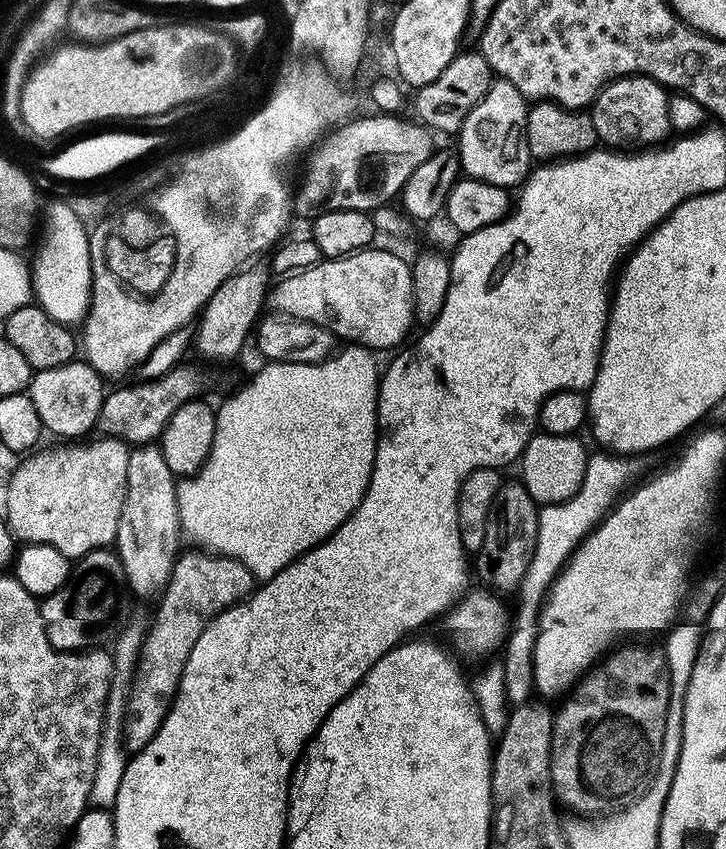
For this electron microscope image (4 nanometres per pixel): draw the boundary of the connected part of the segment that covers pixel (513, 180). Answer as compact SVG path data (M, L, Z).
M499 78L491 81L488 93L469 110L458 133L458 161L465 177L507 190L515 189L527 177L534 164L526 138L529 107L529 101L510 81Z

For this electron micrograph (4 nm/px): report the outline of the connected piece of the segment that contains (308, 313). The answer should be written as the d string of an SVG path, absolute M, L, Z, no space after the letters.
M376 247L349 256L324 258L310 270L283 277L280 285L271 289L270 304L285 316L313 320L352 346L377 350L403 345L408 331L414 328L412 270L409 261L398 253Z

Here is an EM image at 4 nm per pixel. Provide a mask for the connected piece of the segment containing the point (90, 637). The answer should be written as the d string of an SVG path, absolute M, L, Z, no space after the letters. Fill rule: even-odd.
M111 547L99 548L79 557L71 569L68 581L54 594L40 600L40 613L46 638L60 652L100 650L111 645L124 631L124 616L132 612L131 595L124 596L128 579L120 557Z

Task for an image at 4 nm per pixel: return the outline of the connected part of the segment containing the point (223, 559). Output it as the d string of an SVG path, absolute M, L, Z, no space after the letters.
M207 550L192 551L196 552L181 551L177 555L168 582L159 593L156 617L148 632L146 628L140 645L124 722L124 746L132 754L142 751L154 734L158 734L180 691L180 679L190 650L194 650L194 642L198 642L204 628L224 609L247 600L258 587L257 573L242 566L242 562Z

